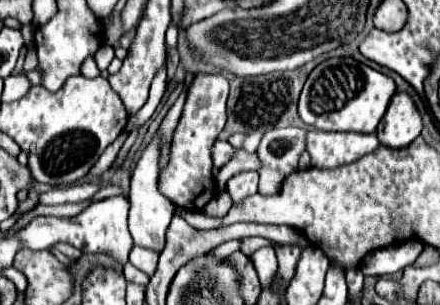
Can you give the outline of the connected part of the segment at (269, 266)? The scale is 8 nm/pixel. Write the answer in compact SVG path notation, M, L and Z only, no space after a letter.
M262 247L251 256L251 262L259 274L261 288L269 288L277 272L277 256L273 247Z

